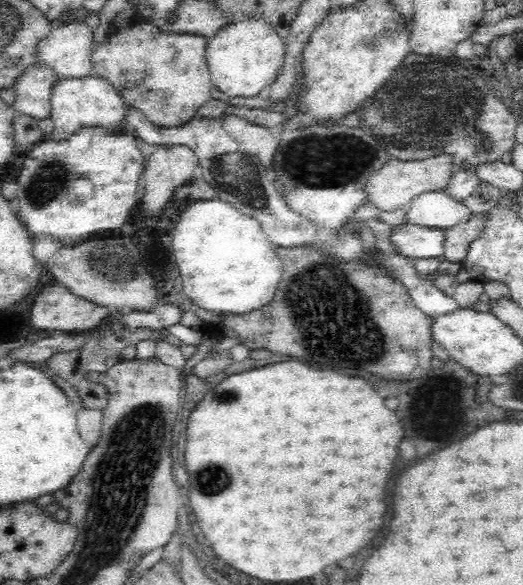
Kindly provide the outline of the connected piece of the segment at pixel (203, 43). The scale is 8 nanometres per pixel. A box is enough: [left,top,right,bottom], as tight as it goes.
[92,21,213,127]

